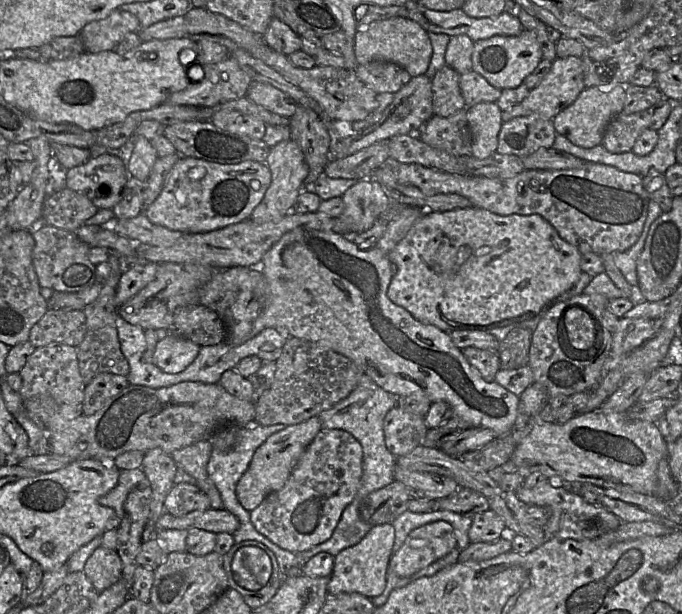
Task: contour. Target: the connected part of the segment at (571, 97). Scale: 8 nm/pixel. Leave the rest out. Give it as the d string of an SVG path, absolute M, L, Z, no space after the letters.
M577 56L556 58L548 74L520 104L502 111L502 120L507 122L531 114L553 120L558 113L573 104L585 88L583 58Z

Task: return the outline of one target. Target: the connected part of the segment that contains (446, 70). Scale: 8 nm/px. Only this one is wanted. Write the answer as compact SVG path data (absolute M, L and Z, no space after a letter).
M445 65L432 78L432 106L434 115L448 117L467 108L462 96L460 74Z

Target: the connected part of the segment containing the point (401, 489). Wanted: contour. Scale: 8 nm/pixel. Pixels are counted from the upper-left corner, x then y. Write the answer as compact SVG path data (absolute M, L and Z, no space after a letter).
M394 481L389 485L371 492L360 506L360 517L371 525L392 523L408 510L410 501L408 487Z

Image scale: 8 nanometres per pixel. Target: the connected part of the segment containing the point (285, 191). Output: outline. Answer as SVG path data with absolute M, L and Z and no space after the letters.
M291 139L281 141L270 148L265 164L271 172L271 184L249 218L256 222L277 221L291 212L297 197L304 190L309 172L300 147Z

